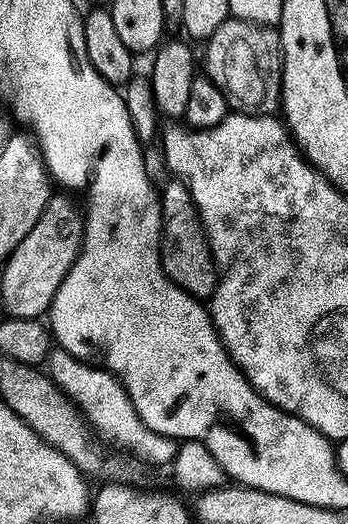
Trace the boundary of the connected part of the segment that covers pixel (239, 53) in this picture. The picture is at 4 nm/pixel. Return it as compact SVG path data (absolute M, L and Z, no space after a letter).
M229 16L203 43L202 74L226 96L229 111L237 114L272 116L281 109L280 90L284 60L280 53L279 29L259 26Z

